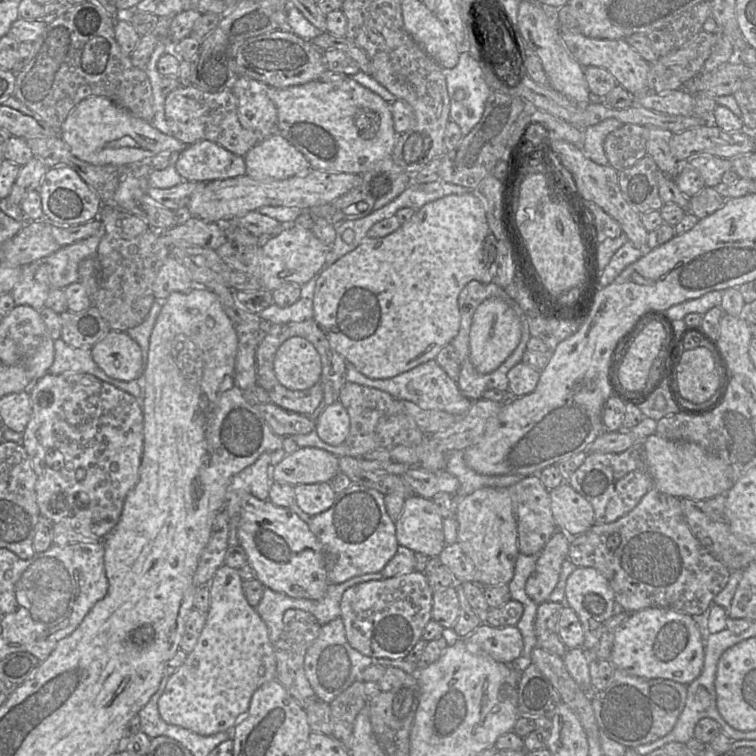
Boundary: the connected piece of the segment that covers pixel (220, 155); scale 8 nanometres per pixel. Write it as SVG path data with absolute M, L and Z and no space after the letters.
M207 140L188 145L174 157L174 167L184 181L211 182L246 175L244 156L239 156L224 147Z

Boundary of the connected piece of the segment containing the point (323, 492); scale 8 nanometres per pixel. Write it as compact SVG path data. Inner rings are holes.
M329 482L295 485L296 504L311 516L328 510L335 498L336 492Z

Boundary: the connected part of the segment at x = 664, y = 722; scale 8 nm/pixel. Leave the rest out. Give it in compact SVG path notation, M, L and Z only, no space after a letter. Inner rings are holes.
M615 668L606 687L588 696L599 730L626 748L635 748L672 731L685 707L687 693L688 685L663 678L638 677Z

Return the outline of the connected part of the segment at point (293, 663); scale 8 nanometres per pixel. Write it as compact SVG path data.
M287 609L283 614L283 630L277 642L273 644L276 659L276 680L304 709L317 702L318 697L312 689L304 671L304 658L307 649L315 641L321 625L309 612L299 609Z

